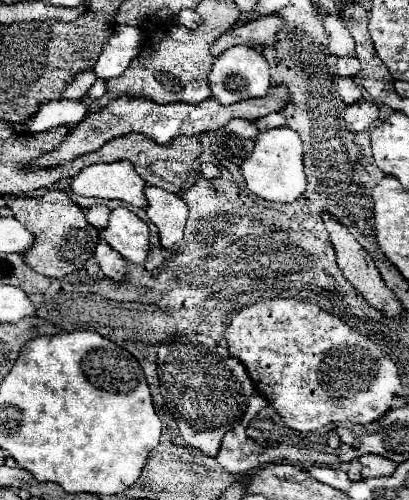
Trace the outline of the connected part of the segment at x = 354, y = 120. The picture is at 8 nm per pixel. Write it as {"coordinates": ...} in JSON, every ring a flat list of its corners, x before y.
{"coordinates":[[359,100,355,104,349,104,345,108,345,122,351,132,363,132,367,130,377,118,379,118,379,106,373,102]]}

